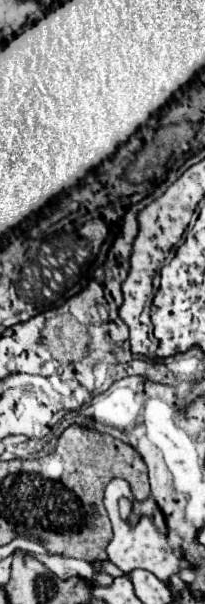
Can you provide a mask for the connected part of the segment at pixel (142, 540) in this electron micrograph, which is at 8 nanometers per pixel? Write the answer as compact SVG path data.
M113 479L105 489L105 509L107 509L111 525L113 525L113 539L106 548L109 560L115 563L124 573L130 573L133 569L151 571L157 579L161 579L167 587L171 587L171 577L177 575L183 569L183 565L187 563L185 557L181 553L173 551L173 547L169 545L167 535L159 533L153 517L143 515L143 517L137 519L135 525L129 523L129 521L123 521L119 517L119 499L121 497L131 499L133 493L131 493L129 485L123 479Z

